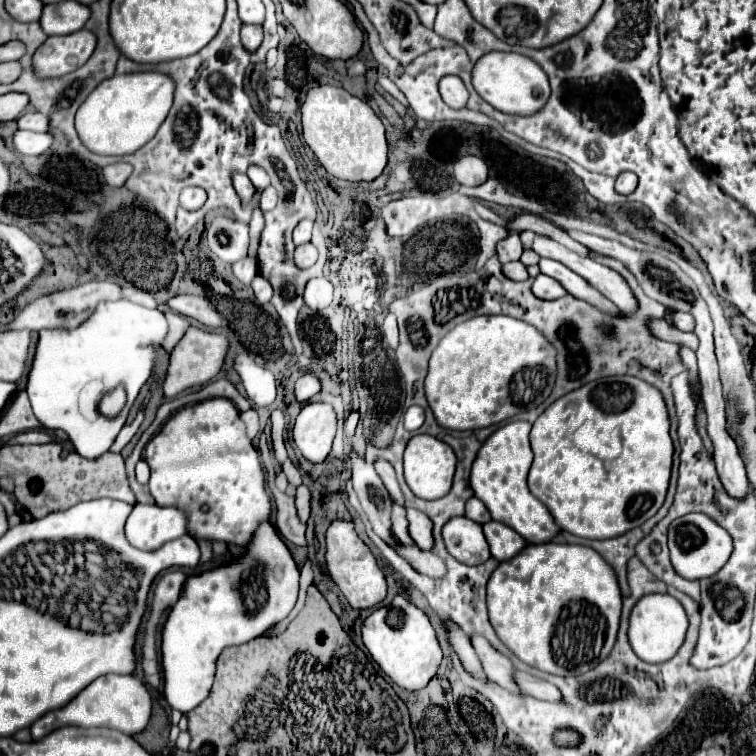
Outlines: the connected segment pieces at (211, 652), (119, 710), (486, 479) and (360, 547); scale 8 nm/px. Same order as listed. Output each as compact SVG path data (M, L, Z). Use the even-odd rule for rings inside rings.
M262 524L258 528L244 558L232 559L214 570L188 576L180 600L170 610L162 630L164 696L168 704L182 712L190 712L202 704L214 682L216 654L226 646L250 642L284 620L296 604L298 578L300 570L272 524ZM250 578L252 584L244 584Z
M106 674L96 678L90 686L86 686L72 702L68 702L60 710L52 710L38 718L30 732L34 740L42 740L50 732L62 728L62 726L80 726L80 728L114 728L128 736L142 732L152 716L152 696L146 688L146 684L136 676L120 676L120 674Z
M516 420L516 422L510 422L510 424L502 426L500 430L496 430L482 444L482 448L474 460L470 484L472 484L474 496L480 498L486 504L486 508L490 510L492 520L504 522L506 526L514 528L530 544L544 544L544 542L550 542L560 532L560 528L554 522L548 508L532 496L532 492L528 490L528 484L526 484L528 470L532 464L532 448L528 442L530 428L532 428L530 422Z
M334 520L326 532L326 544L328 544L326 564L328 564L330 576L338 584L342 594L346 596L348 604L358 610L378 606L386 598L386 588L388 588L386 578L384 578L384 572L380 570L374 554L370 552L370 548L358 538L358 534L354 530L354 522Z

